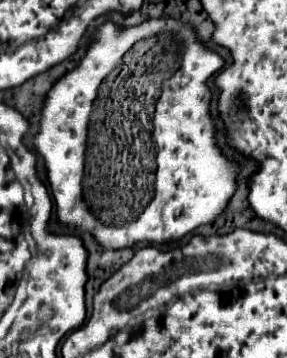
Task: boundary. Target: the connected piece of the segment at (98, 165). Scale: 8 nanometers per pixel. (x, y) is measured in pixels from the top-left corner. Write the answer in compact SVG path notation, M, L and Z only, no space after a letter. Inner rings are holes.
M172 18L148 20L148 22L142 22L138 28L126 28L126 30L118 30L112 22L106 22L104 26L100 26L98 34L94 36L92 46L94 48L88 48L84 60L72 72L68 72L66 76L62 76L52 86L52 90L48 92L48 98L46 98L46 104L44 104L44 112L42 112L40 130L34 136L34 146L36 146L36 150L42 154L42 158L46 162L48 182L52 186L52 196L54 196L54 202L56 202L58 220L64 222L64 224L86 228L106 248L126 248L126 246L132 246L132 244L136 244L140 240L148 240L148 242L178 240L178 238L186 236L188 232L192 232L194 228L198 228L200 224L214 222L214 218L224 210L226 202L234 194L234 188L236 188L234 178L236 178L236 172L238 172L238 166L234 166L228 158L224 158L220 154L220 150L216 148L216 134L214 134L214 126L212 126L212 120L210 120L210 114L208 114L210 90L208 90L206 82L208 82L208 78L216 70L220 70L224 66L224 60L218 54L206 50L196 40L196 34L194 34L194 30L190 26L184 26L184 24L180 24L180 22L172 20ZM124 134L132 134L128 144L124 140ZM86 146L88 146L88 178L84 178ZM122 206L130 206L130 214L132 214L130 220L134 220L134 222L126 222L122 218Z

